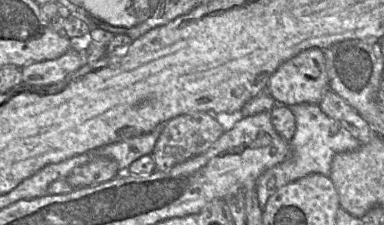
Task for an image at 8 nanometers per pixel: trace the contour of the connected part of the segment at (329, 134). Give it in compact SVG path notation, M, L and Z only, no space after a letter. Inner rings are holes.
M300 103L289 108L296 120L296 131L290 141L290 155L283 162L266 170L258 179L257 196L262 208L271 195L288 183L312 173L329 176L332 160L337 153L355 151L361 146L347 129L327 116L318 104Z

